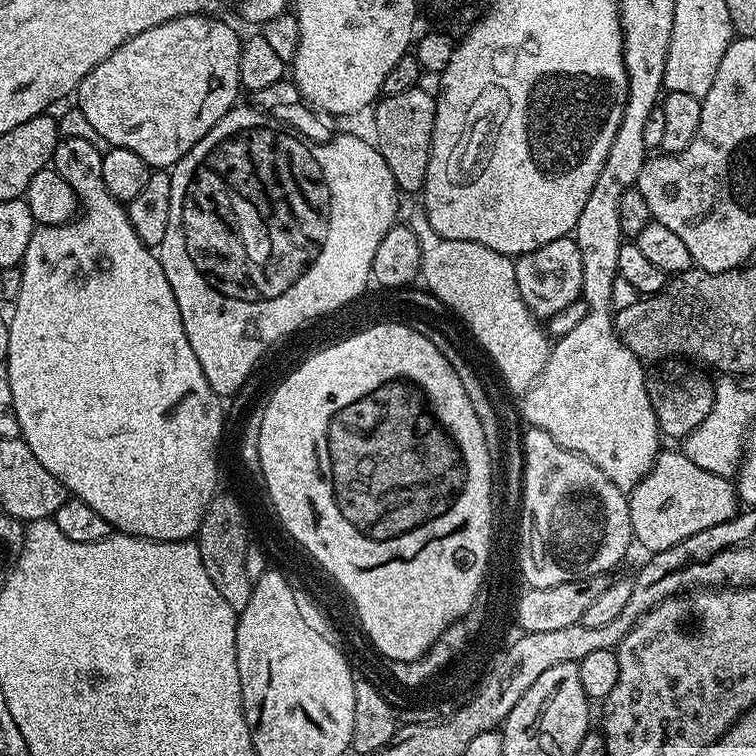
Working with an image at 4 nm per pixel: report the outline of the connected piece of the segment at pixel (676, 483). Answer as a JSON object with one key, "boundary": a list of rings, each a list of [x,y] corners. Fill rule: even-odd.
{"boundary":[[[664,450],[657,455],[642,482],[631,489],[628,509],[635,543],[653,553],[666,550],[702,530],[710,530],[710,526],[732,520],[738,514],[738,497],[735,483],[729,477],[710,474],[710,470],[694,466],[682,450]]]}

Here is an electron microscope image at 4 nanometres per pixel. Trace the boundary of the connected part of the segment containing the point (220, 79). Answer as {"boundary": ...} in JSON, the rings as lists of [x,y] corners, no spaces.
{"boundary":[[[208,14],[183,16],[182,18],[174,18],[170,22],[162,22],[162,26],[142,30],[142,34],[134,34],[134,38],[130,38],[125,44],[118,46],[118,50],[114,50],[114,54],[110,54],[110,58],[98,62],[98,66],[94,66],[94,70],[90,70],[90,74],[86,74],[86,78],[82,78],[82,82],[76,88],[74,93],[75,103],[78,105],[80,112],[86,114],[90,126],[94,126],[94,130],[98,130],[98,134],[102,134],[102,138],[106,138],[106,142],[110,142],[113,148],[134,150],[134,154],[138,154],[138,158],[142,158],[142,162],[146,162],[149,169],[171,169],[173,164],[177,164],[234,107],[237,103],[236,95],[241,95],[238,58],[240,57],[242,36],[239,36],[226,21],[211,20],[212,18]]]}

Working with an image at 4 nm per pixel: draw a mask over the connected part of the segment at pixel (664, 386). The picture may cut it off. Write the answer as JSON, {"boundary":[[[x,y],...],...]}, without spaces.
{"boundary":[[[671,360],[655,365],[647,373],[647,396],[655,412],[656,424],[661,435],[682,440],[705,421],[713,406],[715,383],[702,372],[703,369],[691,366],[680,360]]]}

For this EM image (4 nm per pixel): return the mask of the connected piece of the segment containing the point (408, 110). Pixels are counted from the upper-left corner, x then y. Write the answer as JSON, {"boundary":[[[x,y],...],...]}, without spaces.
{"boundary":[[[417,86],[402,94],[384,96],[374,108],[374,113],[376,112],[374,143],[380,149],[382,158],[386,158],[386,166],[390,166],[390,174],[394,174],[394,182],[401,193],[419,193],[423,189],[430,162],[436,96],[423,92],[422,89],[423,87]]]}

